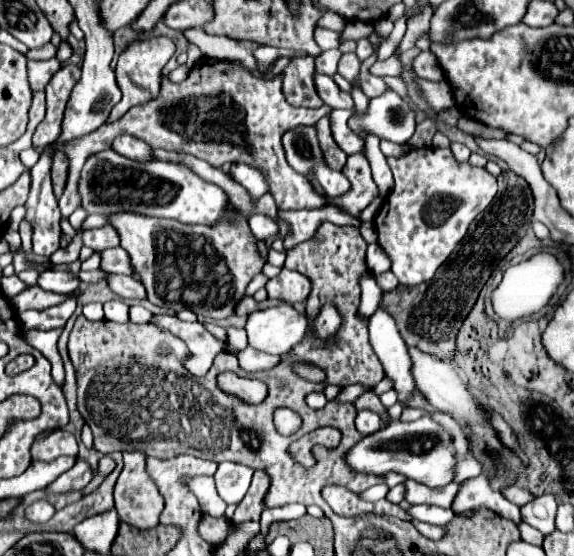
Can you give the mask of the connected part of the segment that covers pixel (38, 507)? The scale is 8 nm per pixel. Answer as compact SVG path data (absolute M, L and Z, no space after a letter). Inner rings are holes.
M37 500L31 506L27 506L27 510L25 510L25 516L31 522L37 522L37 524L43 524L43 522L51 520L53 514L55 514L55 506L47 500Z

